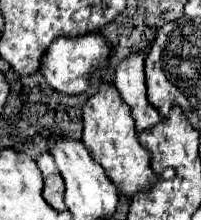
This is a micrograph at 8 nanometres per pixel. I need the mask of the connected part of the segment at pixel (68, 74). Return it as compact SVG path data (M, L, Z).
M81 34L77 38L69 38L69 36L61 36L57 38L49 50L45 50L43 58L41 58L41 66L39 72L43 74L43 78L47 80L47 84L53 90L59 90L63 94L81 94L89 88L89 76L93 74L93 70L97 70L99 66L103 66L109 60L111 54L111 46L109 42L105 42L99 34Z

